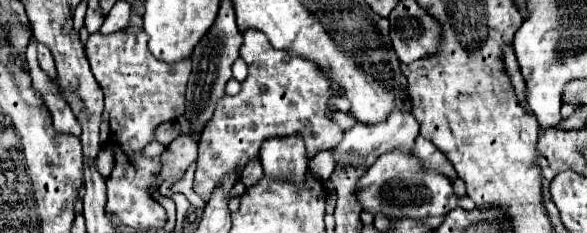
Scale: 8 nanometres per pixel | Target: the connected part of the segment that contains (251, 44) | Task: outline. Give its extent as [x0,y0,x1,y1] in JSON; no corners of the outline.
[193,30,343,202]

